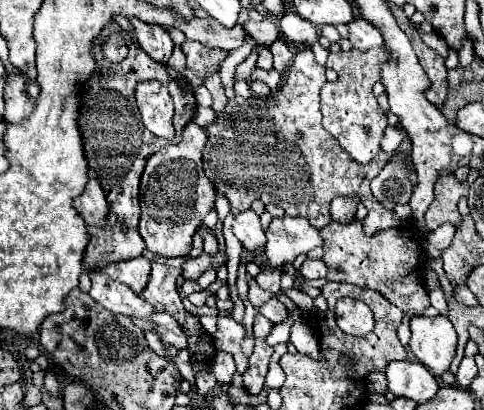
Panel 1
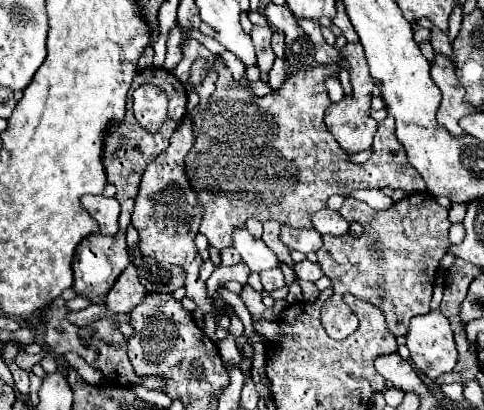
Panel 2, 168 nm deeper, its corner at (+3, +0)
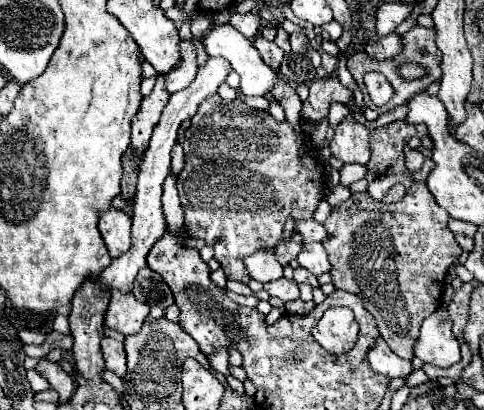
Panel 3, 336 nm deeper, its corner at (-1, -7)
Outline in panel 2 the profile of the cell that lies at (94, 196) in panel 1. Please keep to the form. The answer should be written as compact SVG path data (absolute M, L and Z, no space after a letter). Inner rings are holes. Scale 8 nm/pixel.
M83 195L81 205L99 223L99 229L103 235L115 235L117 233L117 219L119 219L121 209L119 209L119 203L115 197Z

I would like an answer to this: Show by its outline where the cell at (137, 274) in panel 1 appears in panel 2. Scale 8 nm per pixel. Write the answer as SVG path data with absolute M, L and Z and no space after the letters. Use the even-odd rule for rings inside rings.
M131 263L115 281L115 285L109 289L107 293L107 309L113 313L131 313L133 307L137 307L143 297L147 295L147 291L143 289L139 277L137 277L137 269Z

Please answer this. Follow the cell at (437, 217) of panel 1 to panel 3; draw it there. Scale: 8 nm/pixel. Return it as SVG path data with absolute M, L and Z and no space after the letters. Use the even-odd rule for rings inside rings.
M413 182L399 202L377 202L367 192L351 194L349 200L331 208L323 226L329 236L321 242L329 254L329 262L333 264L331 276L335 288L359 296L363 306L373 314L379 334L385 338L389 348L397 356L411 360L421 322L441 306L447 270L461 256L461 246L447 228L447 212L437 206L425 182Z

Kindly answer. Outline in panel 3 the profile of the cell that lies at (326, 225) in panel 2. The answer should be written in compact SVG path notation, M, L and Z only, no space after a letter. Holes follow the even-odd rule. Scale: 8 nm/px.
M297 220L295 222L295 232L301 234L303 244L321 242L327 236L327 230L323 228L323 224L319 224L315 220Z

